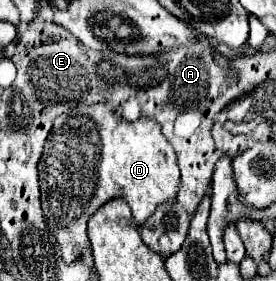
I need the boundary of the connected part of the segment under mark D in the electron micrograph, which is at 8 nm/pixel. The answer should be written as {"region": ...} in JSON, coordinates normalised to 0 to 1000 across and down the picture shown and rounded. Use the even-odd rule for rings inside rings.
{"region":[[[399,374],[283,381],[254,402],[203,416],[196,452],[167,495],[152,559],[138,573],[138,616],[145,616],[159,786],[217,872],[225,922],[239,943],[283,929],[312,900],[326,907],[333,872],[312,851],[312,794],[377,722],[442,701],[478,744],[486,794],[507,808],[543,765],[558,765],[558,751],[587,722],[638,708],[652,673],[652,609],[638,580],[638,544],[580,473],[580,452],[543,423],[500,423],[486,438],[457,438],[406,395]]]}

